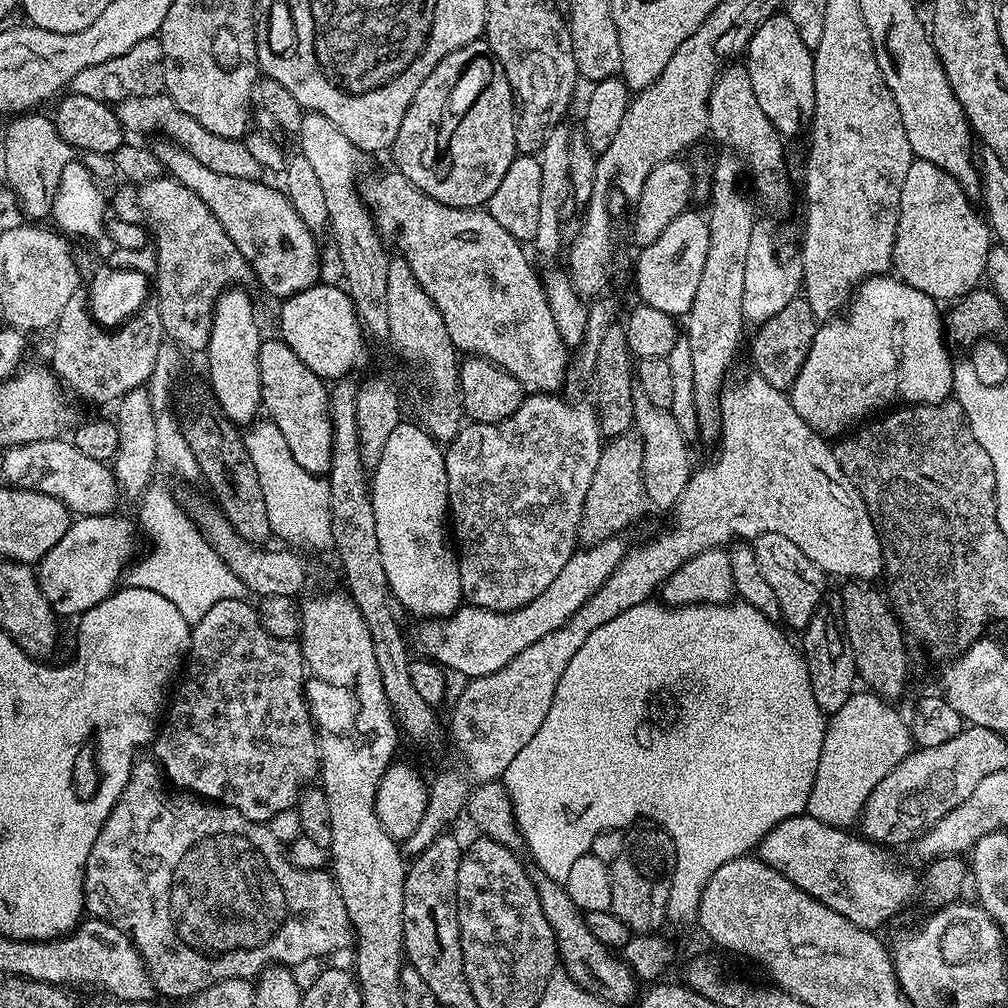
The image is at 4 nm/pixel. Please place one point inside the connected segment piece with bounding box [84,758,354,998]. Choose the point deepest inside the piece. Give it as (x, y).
(197, 918)

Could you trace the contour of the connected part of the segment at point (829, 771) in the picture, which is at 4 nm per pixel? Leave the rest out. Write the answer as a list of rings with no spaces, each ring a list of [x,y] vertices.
[[[857,690],[842,710],[827,717],[822,754],[818,758],[814,786],[810,790],[807,815],[835,828],[848,828],[855,820],[857,823],[871,788],[883,776],[890,774],[892,767],[914,748],[909,721],[905,717],[903,720],[892,708],[895,707],[880,699],[875,692]]]

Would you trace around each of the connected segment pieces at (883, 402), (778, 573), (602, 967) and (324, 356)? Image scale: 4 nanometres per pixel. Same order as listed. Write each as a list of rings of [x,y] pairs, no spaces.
[[[895,275],[871,276],[863,281],[853,292],[846,311],[817,327],[814,342],[806,354],[806,362],[802,362],[802,370],[798,370],[794,378],[790,395],[794,410],[798,410],[802,422],[825,437],[836,438],[857,422],[889,406],[901,402],[905,405],[941,404],[949,399],[952,396],[954,360],[948,357],[946,324],[940,308],[941,305],[922,294],[922,290],[914,290],[914,286],[904,283]]]
[[[762,534],[755,537],[754,547],[758,558],[758,567],[762,569],[762,574],[766,577],[766,582],[774,589],[774,594],[778,598],[780,615],[783,623],[789,629],[803,630],[810,623],[816,609],[821,607],[824,596],[824,580],[826,574],[790,538],[782,538],[782,534]]]
[[[543,874],[537,875],[534,883],[538,890],[538,902],[542,902],[542,914],[546,914],[546,922],[550,922],[550,928],[556,936],[559,963],[563,971],[568,972],[580,988],[593,992],[614,1006],[628,1004],[632,999],[633,1003],[638,996],[638,977],[613,949],[607,948],[598,942],[598,938],[594,938],[594,934],[590,934],[590,926],[586,926],[584,921],[585,913],[570,898],[567,887],[561,881],[551,880]]]
[[[317,282],[313,288],[307,288],[298,294],[287,297],[281,303],[284,305],[280,308],[280,332],[278,332],[278,336],[279,339],[286,342],[286,346],[290,346],[290,350],[294,350],[294,354],[298,354],[298,359],[305,366],[310,366],[310,370],[314,370],[314,374],[318,374],[325,381],[335,382],[352,374],[348,372],[363,366],[364,359],[368,356],[368,348],[364,345],[366,333],[356,313],[354,302],[348,297],[347,291],[343,287],[337,286],[335,288],[332,284],[324,283]]]

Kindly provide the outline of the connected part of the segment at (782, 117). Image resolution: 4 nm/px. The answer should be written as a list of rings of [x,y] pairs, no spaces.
[[[786,14],[766,18],[748,43],[746,67],[754,95],[758,97],[758,106],[762,106],[766,118],[770,118],[781,137],[796,136],[811,125],[814,114],[813,55],[813,49],[798,38],[798,30]]]

